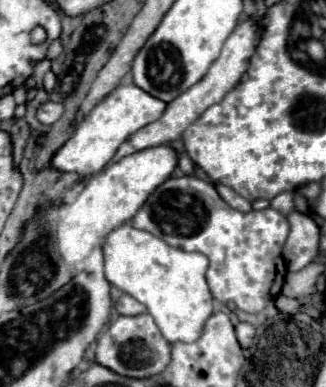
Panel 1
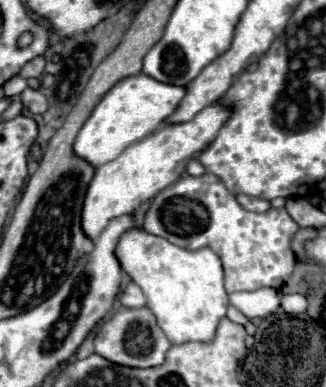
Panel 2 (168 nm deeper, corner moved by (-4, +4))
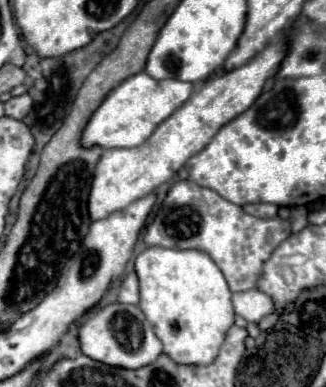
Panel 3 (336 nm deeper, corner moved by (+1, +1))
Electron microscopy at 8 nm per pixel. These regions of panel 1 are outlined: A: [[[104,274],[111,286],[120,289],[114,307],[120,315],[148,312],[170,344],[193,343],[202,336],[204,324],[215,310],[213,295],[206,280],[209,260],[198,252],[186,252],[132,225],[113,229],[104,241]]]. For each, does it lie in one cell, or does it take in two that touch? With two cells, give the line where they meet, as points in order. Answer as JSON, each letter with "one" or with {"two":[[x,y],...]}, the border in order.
{"A":{"two":[[120,293],[130,294],[139,300],[147,311]]}}

